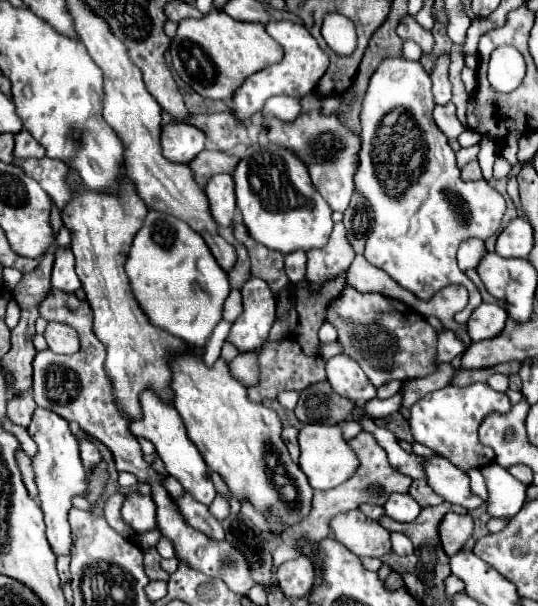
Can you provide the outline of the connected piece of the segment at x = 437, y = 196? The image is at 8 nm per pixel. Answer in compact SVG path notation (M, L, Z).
M401 56L399 58L385 58L381 62L381 66L377 68L377 72L373 74L371 82L369 82L369 88L367 88L367 94L363 98L363 108L361 108L361 138L363 138L363 148L361 148L361 154L359 154L359 170L355 174L355 190L365 196L375 212L375 226L373 226L373 232L369 234L367 238L367 246L365 246L365 258L367 262L371 262L373 266L385 270L399 286L403 286L405 290L413 292L419 300L425 300L429 302L439 290L443 290L445 286L449 284L463 284L469 292L469 304L455 314L455 320L459 324L465 324L469 320L469 314L483 302L481 300L481 294L477 290L477 286L457 268L457 250L461 246L461 242L469 240L469 238L481 238L481 240L487 240L491 238L493 234L497 234L499 226L501 226L501 218L505 214L505 198L485 180L475 180L475 182L465 182L459 178L459 168L457 168L457 162L455 162L455 152L451 150L451 146L447 144L447 138L445 134L435 126L433 122L433 108L435 108L435 102L433 102L433 94L431 94L431 78L429 74L423 70L423 66L419 62L407 62L403 60Z

